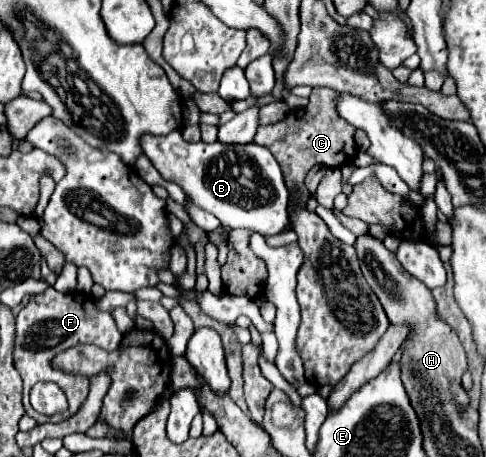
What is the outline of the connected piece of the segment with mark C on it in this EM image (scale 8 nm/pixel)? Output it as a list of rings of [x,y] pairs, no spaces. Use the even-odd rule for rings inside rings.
[[[314,88],[310,94],[310,104],[302,110],[290,110],[280,122],[260,126],[254,142],[270,148],[278,164],[282,166],[286,186],[288,188],[298,188],[302,192],[302,200],[308,200],[308,190],[304,188],[304,176],[306,172],[318,164],[318,166],[328,166],[328,168],[340,168],[346,164],[352,164],[358,148],[354,142],[356,128],[342,120],[336,110],[338,102],[338,92],[330,88]]]

